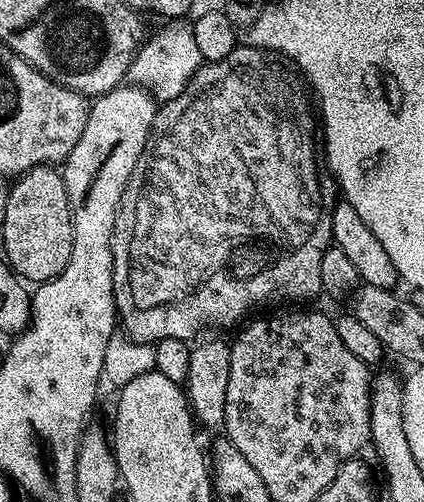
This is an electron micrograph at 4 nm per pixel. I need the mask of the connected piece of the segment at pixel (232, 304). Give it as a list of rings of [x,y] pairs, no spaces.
[[[239,44],[223,60],[202,65],[181,95],[162,103],[156,109],[151,134],[147,137],[145,148],[119,201],[113,228],[113,296],[122,333],[134,342],[148,344],[170,338],[195,340],[204,333],[202,330],[206,326],[238,327],[248,316],[259,312],[254,310],[259,310],[262,306],[283,308],[288,304],[314,303],[311,301],[323,290],[321,256],[325,256],[328,246],[332,245],[331,229],[337,201],[337,183],[335,175],[327,166],[324,138],[321,122],[317,117],[316,99],[299,67],[294,62],[288,62],[282,54],[273,50],[260,50],[254,44]]]

